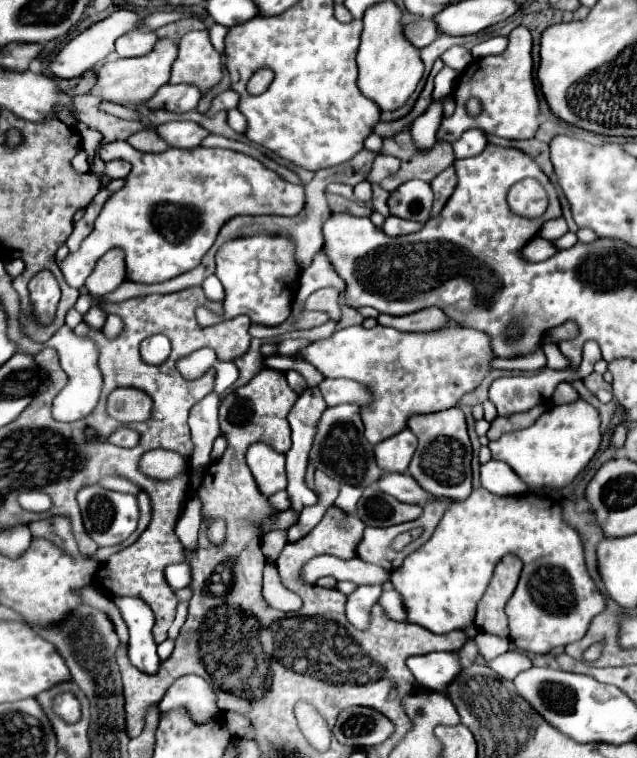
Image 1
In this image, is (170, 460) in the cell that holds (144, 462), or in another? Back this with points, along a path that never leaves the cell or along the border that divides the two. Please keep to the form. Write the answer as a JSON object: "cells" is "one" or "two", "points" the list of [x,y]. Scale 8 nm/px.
{"cells":"one","points":[[157,460]]}

